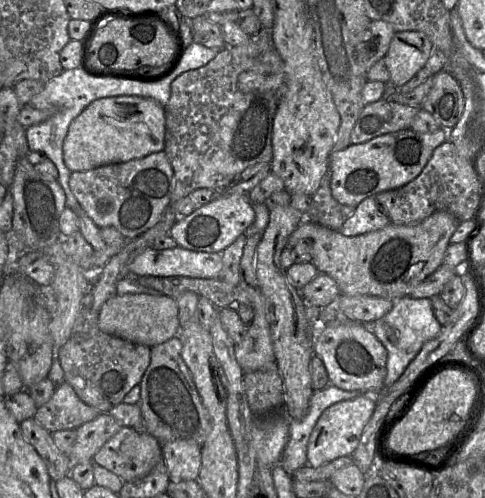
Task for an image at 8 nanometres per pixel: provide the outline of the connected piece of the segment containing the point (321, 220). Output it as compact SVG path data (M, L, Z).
M330 173L325 175L319 189L312 196L311 205L305 219L324 227L340 230L353 215L355 207L337 202L331 194Z

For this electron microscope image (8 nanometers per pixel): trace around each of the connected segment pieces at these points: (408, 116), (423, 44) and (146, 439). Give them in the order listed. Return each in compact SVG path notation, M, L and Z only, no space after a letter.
M390 100L365 105L350 135L351 144L365 143L375 137L410 129L421 106L408 106Z
M420 31L395 32L385 55L390 83L401 87L422 69L433 48L428 36Z
M122 426L92 461L131 482L148 475L162 459L162 445L150 433Z

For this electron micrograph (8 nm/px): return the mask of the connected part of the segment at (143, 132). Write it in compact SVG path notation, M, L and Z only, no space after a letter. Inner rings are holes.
M114 96L94 100L70 124L63 143L63 157L71 172L127 162L163 151L165 107L141 96Z

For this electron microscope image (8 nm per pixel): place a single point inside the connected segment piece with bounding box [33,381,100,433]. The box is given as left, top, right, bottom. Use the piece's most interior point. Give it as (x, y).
(65, 410)

